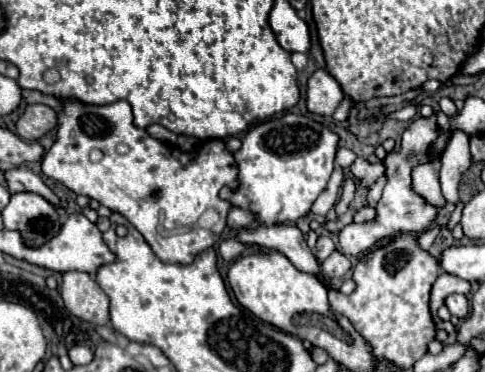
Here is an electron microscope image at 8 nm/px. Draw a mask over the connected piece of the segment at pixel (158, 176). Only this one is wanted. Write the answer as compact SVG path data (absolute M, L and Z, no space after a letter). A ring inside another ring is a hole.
M59 99L61 103L61 121L57 121L57 137L53 147L45 153L41 161L41 171L63 183L77 195L87 195L89 199L99 201L115 213L121 213L151 245L153 253L165 263L191 263L193 257L207 247L213 247L219 241L221 231L227 225L227 213L233 209L231 201L223 201L219 191L223 187L239 189L239 169L235 165L233 153L227 149L223 139L209 139L195 153L173 149L163 141L151 137L145 129L133 125L131 105L127 101L117 101L111 105L87 105L77 99ZM207 211L219 211L219 219L211 229L199 227L199 217Z

